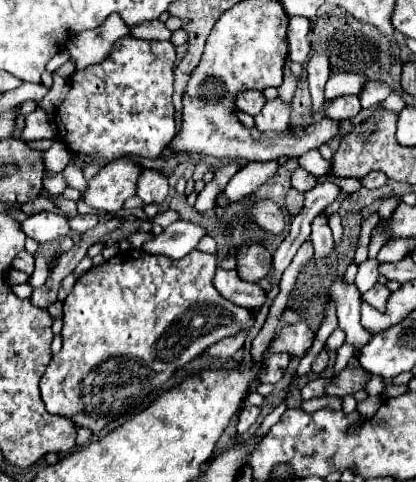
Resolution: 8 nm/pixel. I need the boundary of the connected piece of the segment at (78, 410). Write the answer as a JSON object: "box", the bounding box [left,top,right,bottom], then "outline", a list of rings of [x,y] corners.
{"box":[40,249,256,433],"outline":[[[128,249],[110,261],[86,271],[64,301],[62,349],[46,367],[40,379],[40,393],[46,409],[52,415],[62,415],[74,421],[76,427],[86,427],[100,433],[108,423],[122,417],[142,385],[166,383],[178,369],[200,357],[210,345],[238,335],[250,333],[256,323],[256,311],[238,307],[214,289],[214,275],[218,269],[216,255],[190,251],[184,259],[166,259],[162,255],[148,255],[142,249]]]}

